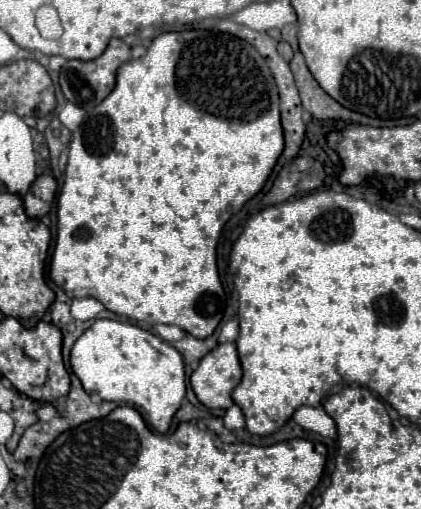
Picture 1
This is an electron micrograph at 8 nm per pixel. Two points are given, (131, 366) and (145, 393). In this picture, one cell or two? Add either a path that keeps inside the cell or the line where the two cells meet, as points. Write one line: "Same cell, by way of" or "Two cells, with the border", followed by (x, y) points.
Same cell, by way of (141, 380)

